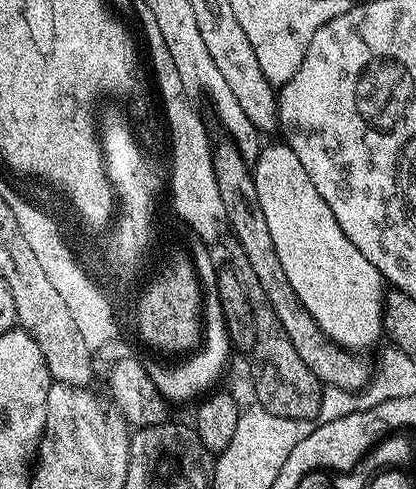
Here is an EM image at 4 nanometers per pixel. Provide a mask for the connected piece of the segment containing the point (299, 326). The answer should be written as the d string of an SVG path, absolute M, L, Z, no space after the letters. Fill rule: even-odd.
M231 141L217 142L214 147L212 160L214 161L218 189L222 193L224 218L230 231L236 234L238 249L246 253L246 261L250 261L250 269L258 273L258 281L262 281L262 291L268 298L268 306L274 309L286 337L298 352L298 357L314 373L314 377L321 384L346 389L347 391L361 391L370 378L367 358L359 354L346 351L337 343L326 338L320 326L310 317L310 313L300 303L300 299L290 289L286 281L286 273L282 273L282 261L278 261L278 253L274 253L274 241L270 241L270 229L266 226L266 217L262 217L262 209L258 205L258 193L252 180L253 168L249 160L241 155L236 144Z

